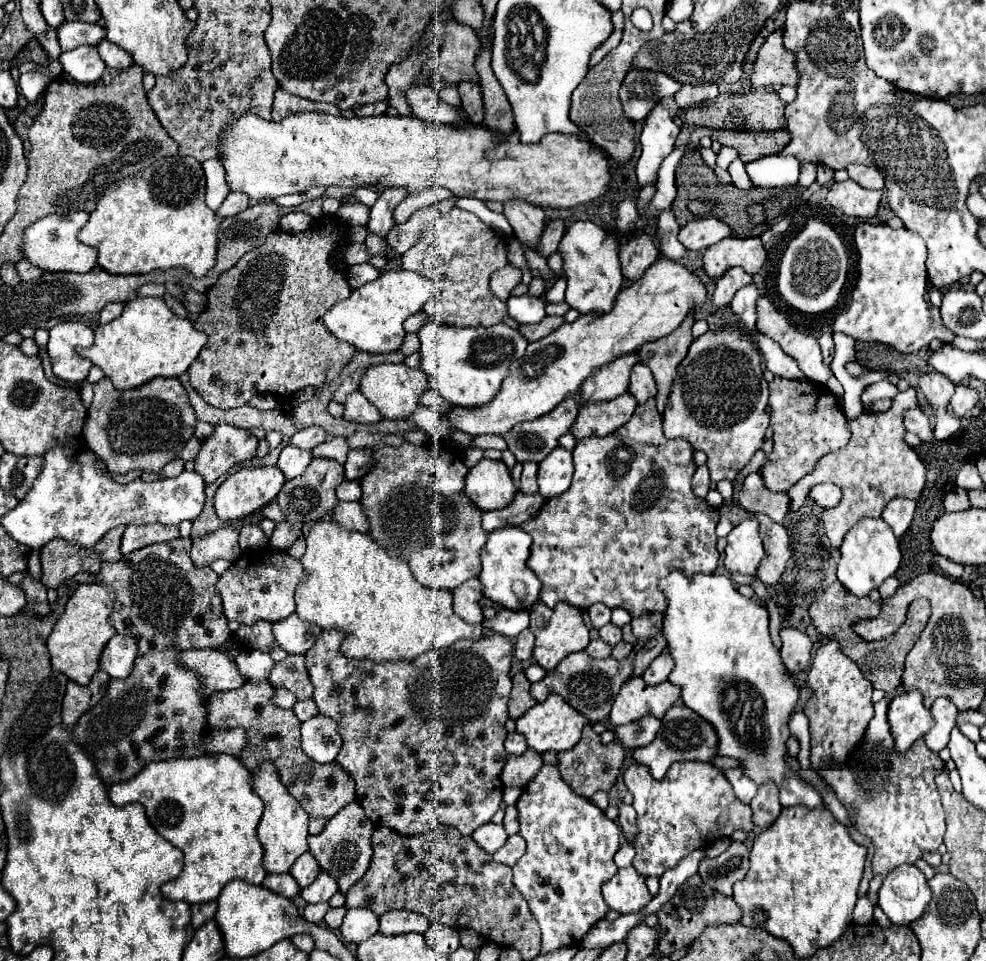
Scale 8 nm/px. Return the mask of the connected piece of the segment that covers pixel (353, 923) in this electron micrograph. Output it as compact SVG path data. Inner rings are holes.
M353 908L353 910L347 910L339 930L345 942L361 944L379 930L379 918L367 908Z

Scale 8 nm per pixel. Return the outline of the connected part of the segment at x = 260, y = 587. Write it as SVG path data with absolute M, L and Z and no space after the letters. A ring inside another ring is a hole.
M261 548L253 552L245 552L233 566L227 570L215 588L221 594L223 600L223 612L227 620L237 620L241 624L255 624L259 620L279 622L281 618L287 618L295 612L295 590L301 580L301 562L293 558L289 552L273 550L273 548Z

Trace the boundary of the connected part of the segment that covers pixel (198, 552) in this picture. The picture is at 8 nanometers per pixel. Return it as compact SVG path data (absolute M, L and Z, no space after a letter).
M225 524L221 530L193 540L191 560L197 568L207 568L219 558L227 562L235 562L241 556L241 548L237 540L239 540L239 532L233 526Z

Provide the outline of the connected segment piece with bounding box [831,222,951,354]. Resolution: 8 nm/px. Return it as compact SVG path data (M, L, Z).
M861 222L855 228L855 246L859 252L859 280L853 302L845 314L835 318L831 332L889 344L901 354L917 354L935 338L949 342L951 332L941 324L939 312L927 300L925 242L907 228L895 230L889 224Z

